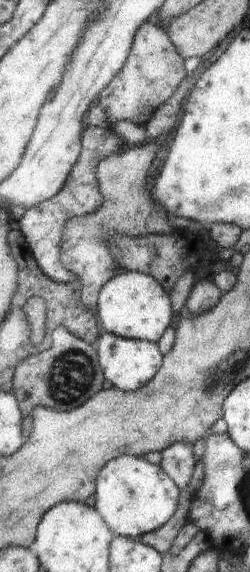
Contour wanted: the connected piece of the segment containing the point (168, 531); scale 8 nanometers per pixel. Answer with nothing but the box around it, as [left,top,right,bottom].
[138,490,193,555]

